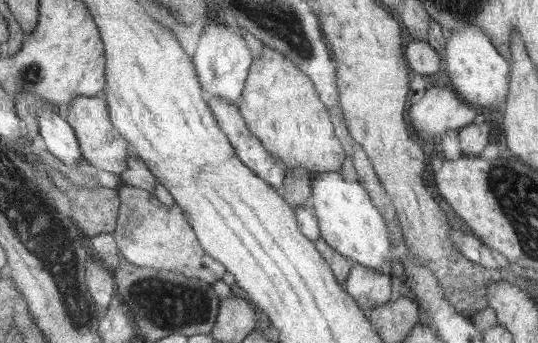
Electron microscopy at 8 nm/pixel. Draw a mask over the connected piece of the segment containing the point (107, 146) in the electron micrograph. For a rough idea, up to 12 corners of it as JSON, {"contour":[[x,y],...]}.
{"contour":[[79,96],[65,118],[97,170],[129,172],[131,142],[109,100]]}

